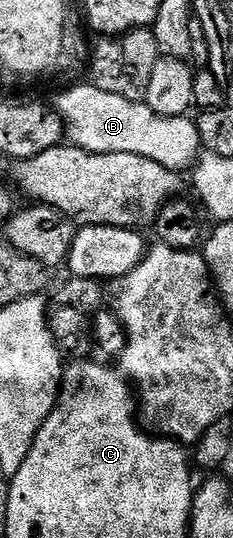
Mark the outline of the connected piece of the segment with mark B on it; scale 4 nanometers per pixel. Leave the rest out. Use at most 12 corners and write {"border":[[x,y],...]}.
{"border":[[91,82],[55,110],[88,152],[185,170],[202,151],[188,115],[160,116]]}

